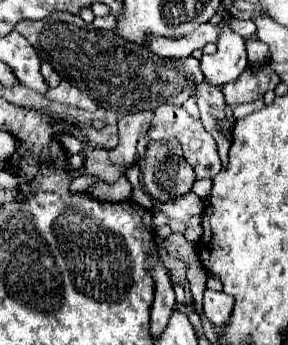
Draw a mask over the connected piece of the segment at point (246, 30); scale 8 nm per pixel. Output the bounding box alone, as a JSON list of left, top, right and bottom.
[232,19,256,39]

